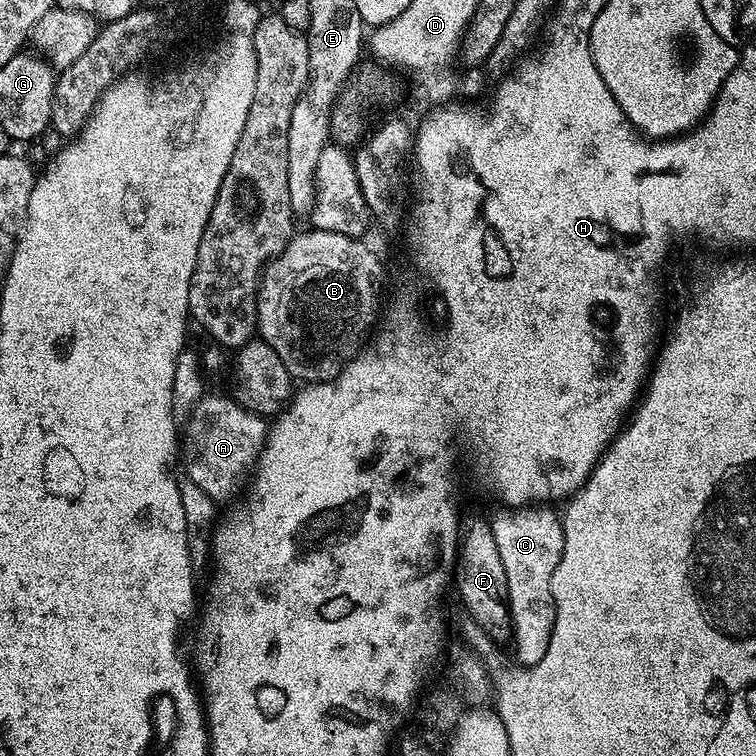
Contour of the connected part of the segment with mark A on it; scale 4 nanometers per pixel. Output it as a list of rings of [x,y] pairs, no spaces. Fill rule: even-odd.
[[[205,394],[187,417],[188,429],[182,432],[182,468],[187,479],[194,481],[215,502],[228,500],[240,487],[245,487],[250,473],[265,444],[268,443],[269,421],[249,412],[231,395]],[[185,452],[185,456],[184,456]]]

